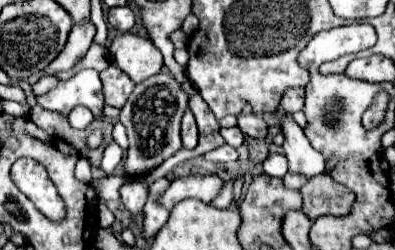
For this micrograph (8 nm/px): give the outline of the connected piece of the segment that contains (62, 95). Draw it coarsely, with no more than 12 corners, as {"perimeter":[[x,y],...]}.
{"perimeter":[[95,70],[61,80],[37,102],[67,116],[87,106],[101,118],[103,90]]}

